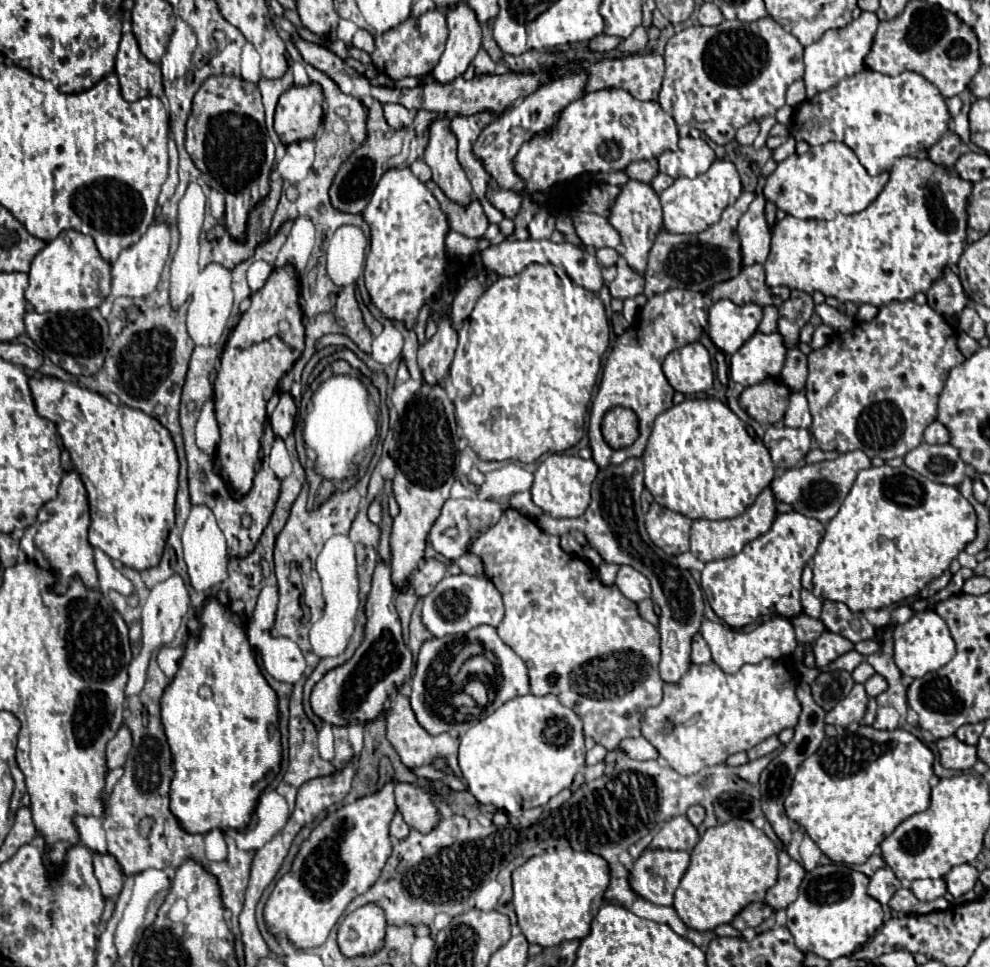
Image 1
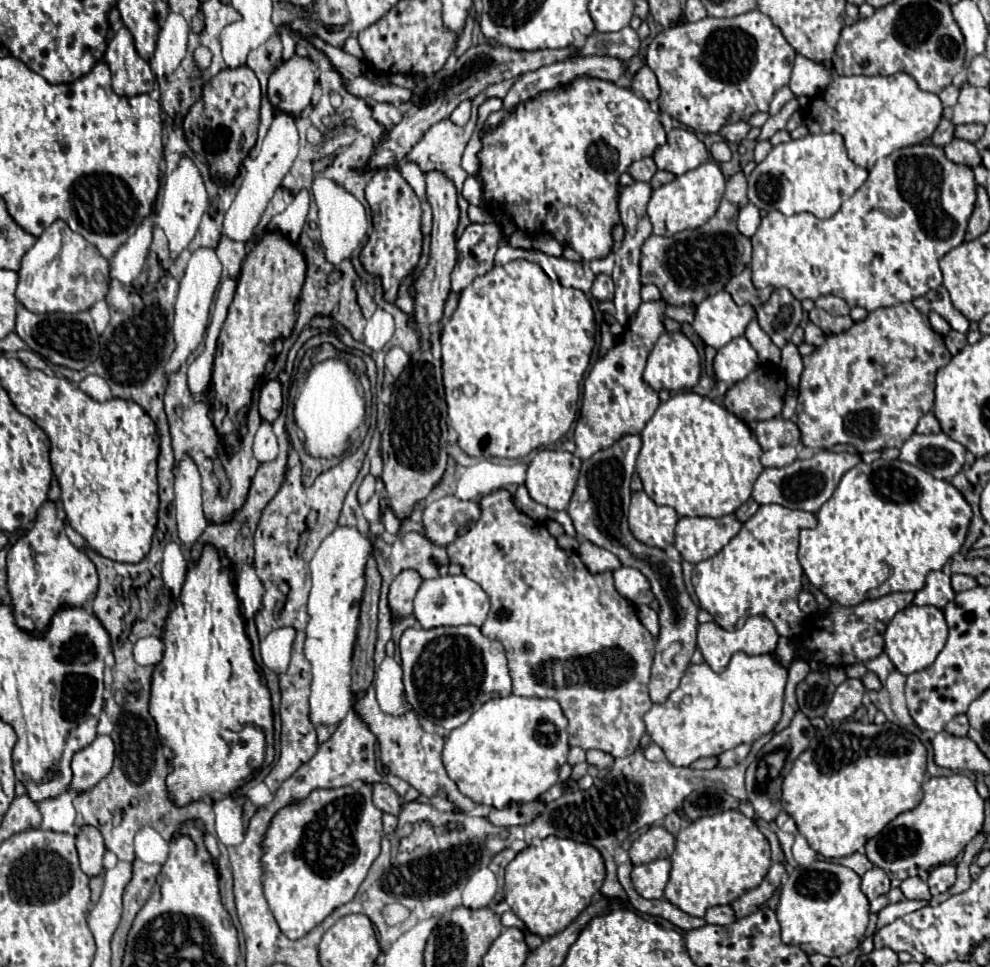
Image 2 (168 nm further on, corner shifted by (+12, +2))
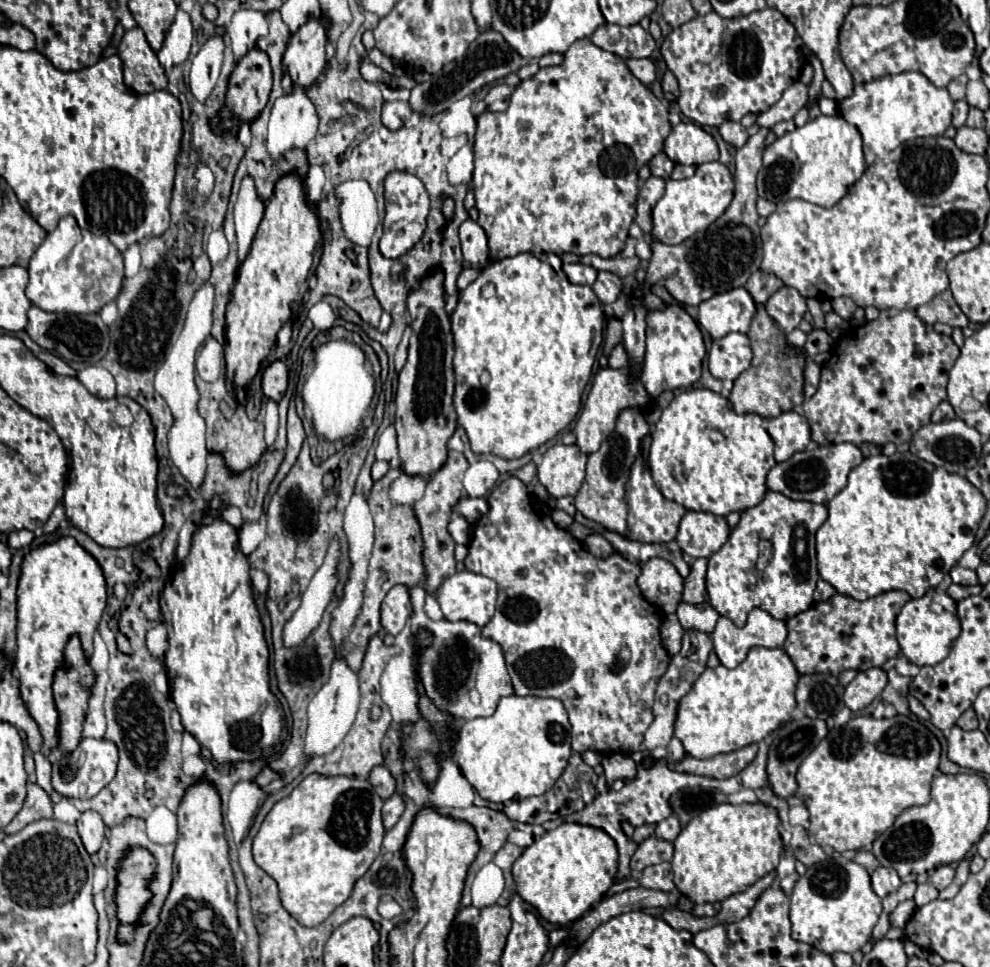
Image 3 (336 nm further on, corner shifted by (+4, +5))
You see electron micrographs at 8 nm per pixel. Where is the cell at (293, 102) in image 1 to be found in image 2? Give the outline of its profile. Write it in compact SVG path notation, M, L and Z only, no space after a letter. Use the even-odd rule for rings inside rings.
M294 54L290 60L284 60L280 68L276 68L276 72L272 72L268 80L268 98L276 110L284 110L292 116L300 116L310 106L314 84L316 84L316 74L312 68L316 66L308 56Z

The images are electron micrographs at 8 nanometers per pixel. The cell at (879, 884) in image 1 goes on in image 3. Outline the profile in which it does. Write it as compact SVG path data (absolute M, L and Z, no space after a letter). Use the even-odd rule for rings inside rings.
M878 867L872 873L872 889L878 897L886 897L888 893L896 891L902 885L894 867Z

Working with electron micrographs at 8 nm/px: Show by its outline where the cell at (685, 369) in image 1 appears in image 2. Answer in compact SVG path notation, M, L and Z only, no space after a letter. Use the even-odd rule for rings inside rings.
M662 332L662 336L658 338L648 356L642 380L656 392L660 392L662 388L666 388L668 392L680 392L694 388L698 384L698 378L700 378L700 356L694 344L682 332Z

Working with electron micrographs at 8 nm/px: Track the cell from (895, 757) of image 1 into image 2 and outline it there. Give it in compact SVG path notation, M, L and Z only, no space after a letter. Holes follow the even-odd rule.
M846 720L818 732L810 748L800 754L790 774L782 784L782 810L786 810L798 826L798 832L808 840L810 848L826 858L844 858L864 848L890 820L912 810L922 800L922 782L926 776L926 746L918 736L892 722L862 724Z

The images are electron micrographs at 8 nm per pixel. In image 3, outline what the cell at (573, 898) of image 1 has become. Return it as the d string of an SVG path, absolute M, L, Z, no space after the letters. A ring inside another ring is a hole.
M562 823L524 849L512 865L512 875L518 895L530 903L542 919L566 927L604 897L604 891L614 883L616 867L618 851L608 833L586 825Z

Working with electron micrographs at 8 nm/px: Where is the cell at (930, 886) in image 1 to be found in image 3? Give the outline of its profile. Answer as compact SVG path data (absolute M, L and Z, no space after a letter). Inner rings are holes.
M922 883L922 885L918 885L918 889L916 889L914 901L916 901L918 907L922 907L922 905L934 901L936 897L938 897L938 889L936 889L934 885L930 885L930 883Z

